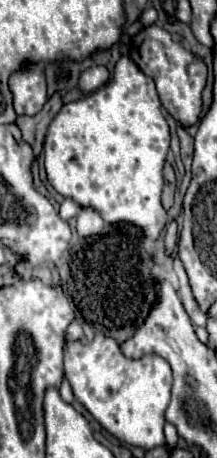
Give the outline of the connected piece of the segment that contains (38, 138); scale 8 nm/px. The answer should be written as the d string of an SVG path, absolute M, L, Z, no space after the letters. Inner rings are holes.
M54 92L44 108L36 114L36 116L18 116L16 118L16 124L18 128L22 130L22 140L26 140L30 146L32 146L32 152L34 152L34 158L40 156L42 152L42 142L44 142L44 136L46 136L46 130L54 118L54 114L62 108L62 94L60 92Z

